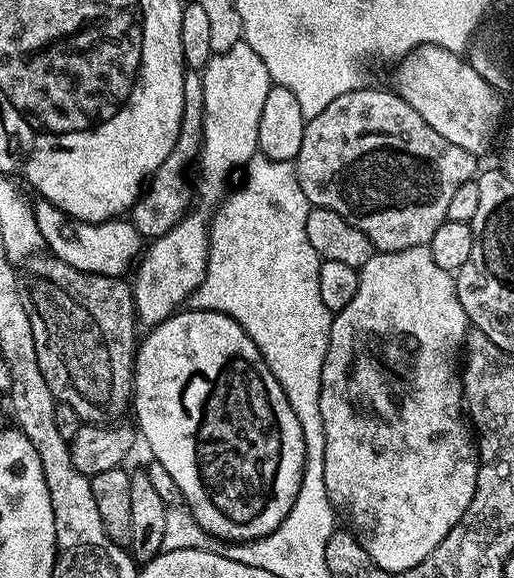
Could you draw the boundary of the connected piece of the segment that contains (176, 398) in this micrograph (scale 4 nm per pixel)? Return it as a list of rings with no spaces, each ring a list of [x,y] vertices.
[[[193,309],[179,310],[168,316],[163,323],[153,324],[146,336],[141,336],[134,356],[134,393],[132,396],[132,415],[138,418],[138,427],[150,446],[153,462],[164,465],[168,469],[172,481],[182,494],[182,503],[190,511],[192,517],[213,535],[215,540],[227,539],[227,544],[253,543],[256,539],[263,539],[270,535],[288,517],[292,505],[296,501],[296,495],[302,484],[302,471],[306,468],[306,445],[304,433],[300,429],[300,421],[296,421],[296,413],[292,413],[292,405],[276,377],[272,377],[272,369],[268,369],[266,362],[262,360],[260,349],[244,333],[244,329],[232,317],[228,317],[219,311],[196,311]]]

